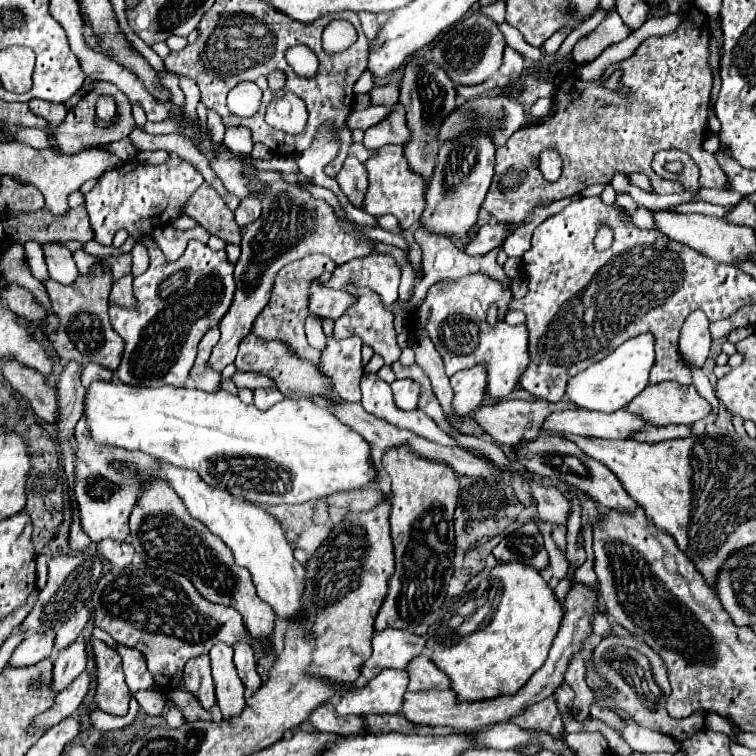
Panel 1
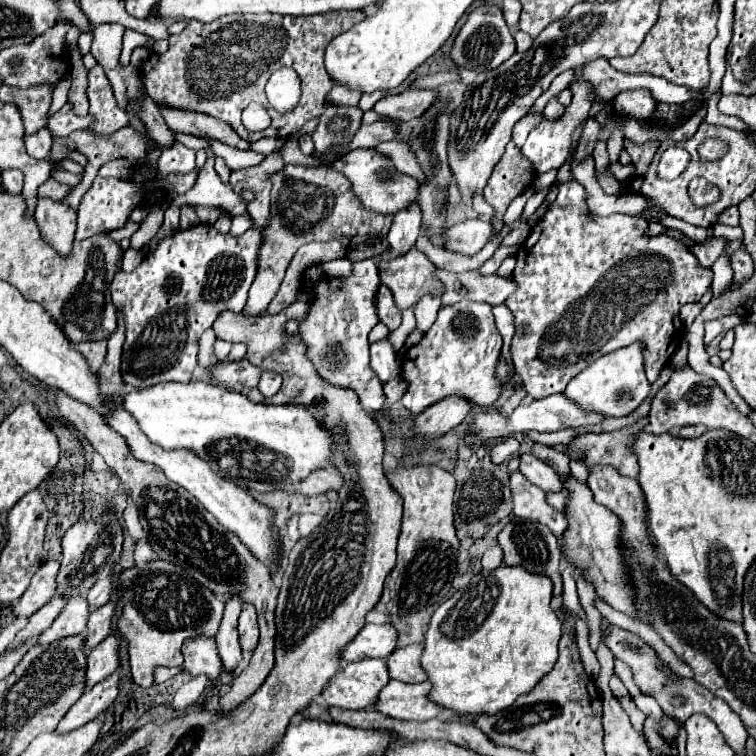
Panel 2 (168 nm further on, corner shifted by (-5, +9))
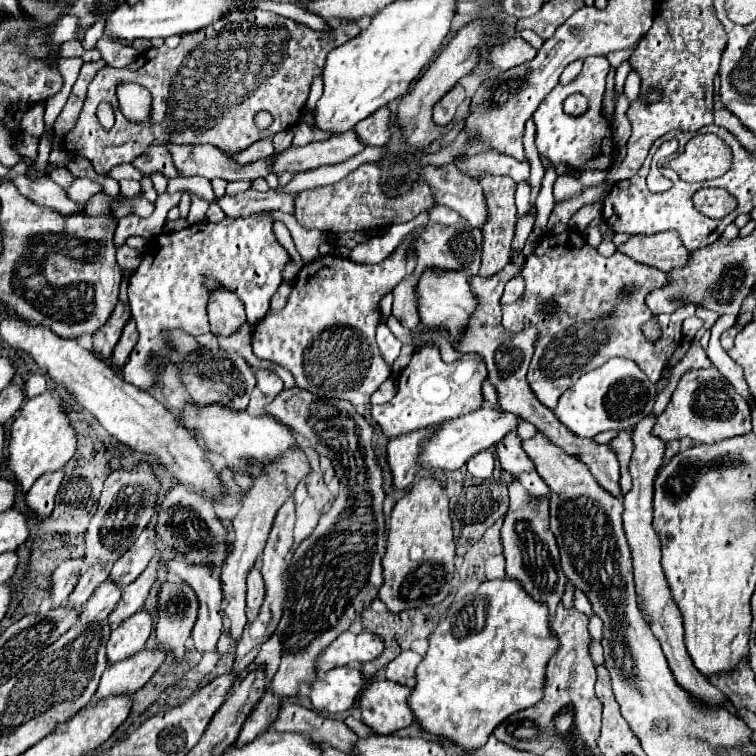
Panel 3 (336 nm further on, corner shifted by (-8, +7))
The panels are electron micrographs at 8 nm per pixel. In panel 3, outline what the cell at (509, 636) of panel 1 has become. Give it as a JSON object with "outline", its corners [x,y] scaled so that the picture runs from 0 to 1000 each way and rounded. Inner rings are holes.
{"outline":[[[667,763],[667,766],[653,766],[653,769],[640,769],[627,784],[603,792],[593,808],[590,808],[590,819],[574,832],[574,837],[569,840],[569,856],[558,872],[558,877],[550,885],[550,909],[548,917],[540,922],[540,933],[550,946],[550,954],[558,959],[558,964],[577,970],[577,972],[587,972],[598,980],[603,980],[606,985],[611,985],[614,991],[632,991],[640,985],[640,980],[646,980],[646,972],[651,970],[651,964],[667,954],[672,946],[690,940],[696,935],[704,935],[714,927],[714,922],[720,919],[720,885],[725,882],[725,874],[730,872],[730,864],[735,861],[735,843],[730,843],[730,832],[725,824],[725,803],[714,800],[714,795],[704,795],[704,790],[698,790],[698,784],[693,784],[693,779],[688,779],[688,774],[683,774],[683,769]]]}

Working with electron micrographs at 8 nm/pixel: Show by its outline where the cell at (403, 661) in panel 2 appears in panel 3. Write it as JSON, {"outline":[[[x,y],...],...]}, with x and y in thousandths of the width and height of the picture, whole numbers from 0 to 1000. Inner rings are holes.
{"outline":[[[532,861],[521,874],[513,877],[511,898],[548,910],[550,906],[550,882],[556,874],[558,874],[558,869],[553,864]]]}

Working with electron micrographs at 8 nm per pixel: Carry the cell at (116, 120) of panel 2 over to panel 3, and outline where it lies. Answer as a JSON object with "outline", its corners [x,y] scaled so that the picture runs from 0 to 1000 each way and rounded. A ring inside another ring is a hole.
{"outline":[[[354,15],[304,17],[265,41],[241,46],[233,65],[220,65],[220,60],[201,62],[164,91],[135,89],[116,115],[101,168],[85,181],[85,197],[98,208],[119,210],[135,231],[151,218],[172,216],[201,189],[278,189],[294,200],[312,202],[336,187],[386,171],[405,139],[415,102],[426,99],[434,65],[458,57],[471,44],[476,44],[471,28],[450,28],[437,41],[415,41]],[[159,107],[190,112],[201,123],[198,163],[183,165],[159,149],[151,123]],[[135,134],[146,136],[153,152],[146,173],[130,168],[127,144]],[[347,144],[362,152],[362,163],[341,173],[333,155]]]}

